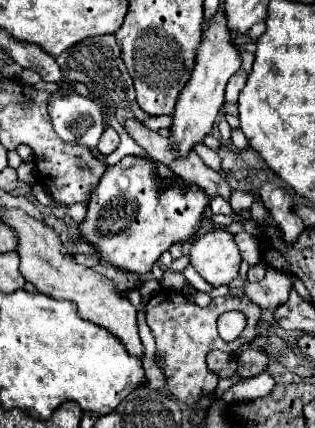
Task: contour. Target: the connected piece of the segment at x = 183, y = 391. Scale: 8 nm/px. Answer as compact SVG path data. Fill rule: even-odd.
M181 296L181 302L171 302L165 298L153 298L147 304L147 324L155 336L157 342L157 354L163 358L163 370L167 376L167 386L171 394L187 404L187 406L197 406L197 402L205 396L211 396L217 388L219 376L207 368L207 354L213 350L227 352L229 356L237 358L243 352L245 344L251 344L259 334L263 334L261 326L261 308L253 304L249 298L237 298L237 296L219 296L215 298L213 304L201 308L189 298ZM229 310L239 310L247 318L245 334L241 334L235 342L225 342L219 338L217 332L217 318Z

